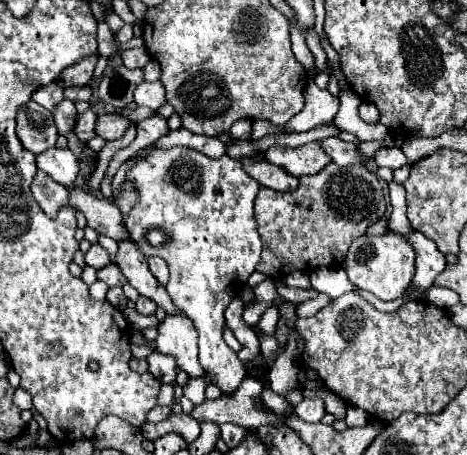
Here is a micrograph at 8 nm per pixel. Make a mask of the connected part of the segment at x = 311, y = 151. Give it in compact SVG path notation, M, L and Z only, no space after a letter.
M308 142L298 148L288 148L288 146L270 146L264 156L268 162L282 166L288 170L292 176L310 176L320 172L326 164L330 164L330 156L324 152L322 142Z

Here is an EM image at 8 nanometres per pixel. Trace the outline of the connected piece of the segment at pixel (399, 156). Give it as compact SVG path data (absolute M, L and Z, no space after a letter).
M380 148L374 152L374 162L378 166L388 166L388 168L396 170L406 164L406 156L400 148Z

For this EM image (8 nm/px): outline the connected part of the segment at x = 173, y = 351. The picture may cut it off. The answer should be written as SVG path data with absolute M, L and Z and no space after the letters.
M166 316L158 326L156 348L162 354L174 356L190 378L204 376L202 366L198 364L198 330L194 330L194 320L188 316Z

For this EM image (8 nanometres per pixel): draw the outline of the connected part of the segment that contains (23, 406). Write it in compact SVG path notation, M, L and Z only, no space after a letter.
M18 388L14 392L14 404L20 408L20 410L32 410L32 396L28 392L24 392L22 388Z

